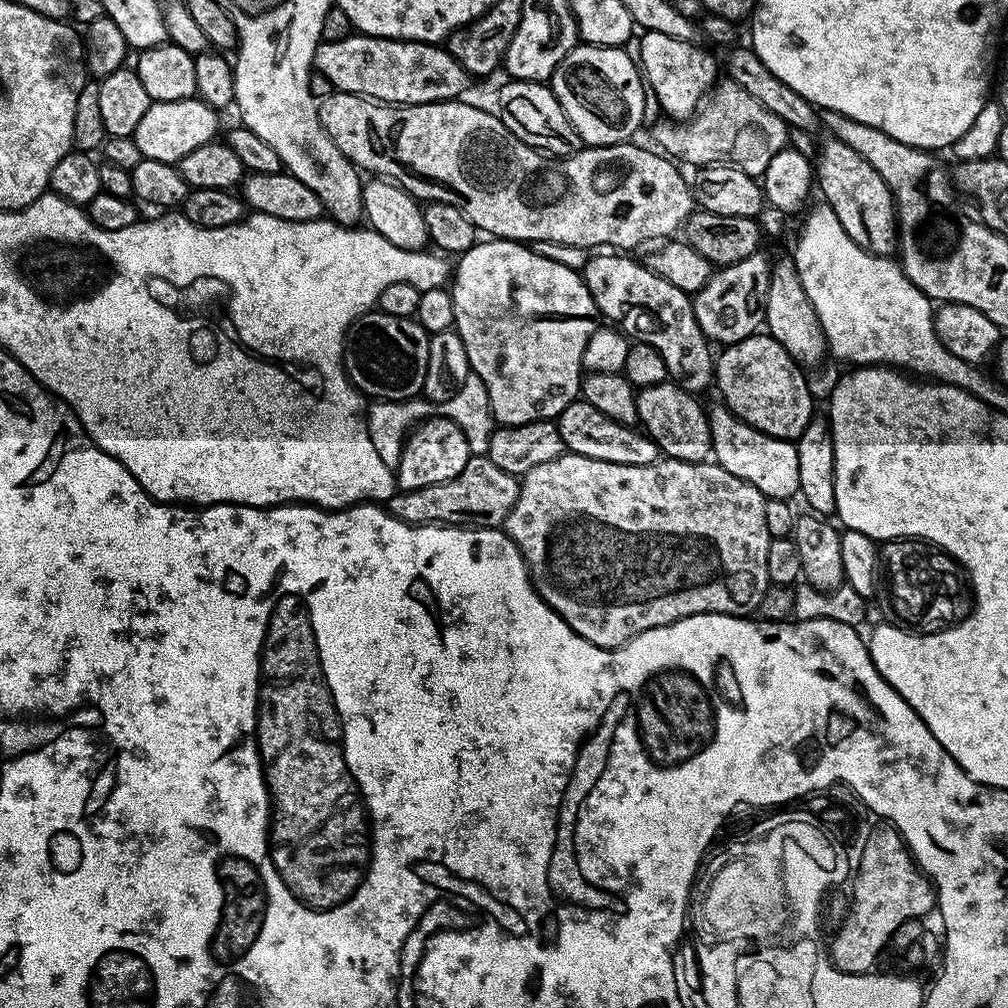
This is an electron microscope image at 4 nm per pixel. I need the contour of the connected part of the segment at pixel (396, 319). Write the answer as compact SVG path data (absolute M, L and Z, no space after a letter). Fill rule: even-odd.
M379 310L365 312L349 328L344 342L344 372L348 381L376 402L417 399L424 391L429 339L429 332L411 316L391 316Z

